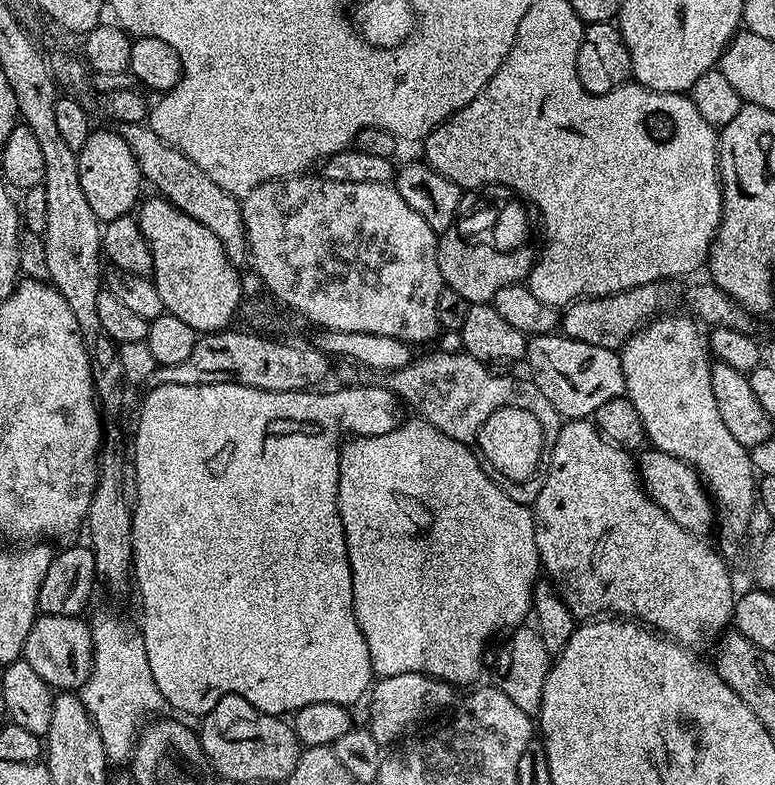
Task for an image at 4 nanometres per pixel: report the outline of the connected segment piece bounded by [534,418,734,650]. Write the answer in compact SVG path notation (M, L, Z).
M591 419L568 420L561 423L558 438L554 442L548 473L534 505L536 545L540 555L540 567L546 573L546 576L548 572L549 577L547 576L547 579L562 598L562 602L566 602L566 606L572 611L573 616L577 618L596 618L601 614L615 614L620 618L635 620L655 630L659 635L676 641L683 648L704 650L700 648L706 647L708 643L709 647L729 627L732 620L732 605L734 603L732 576L728 573L727 564L719 556L721 553L715 547L712 549L707 544L707 539L694 535L690 530L682 530L682 526L678 526L678 522L674 522L666 510L659 508L645 494L640 483L637 461L633 457L631 460L628 456L631 455L625 449L619 448L618 445L604 439Z

